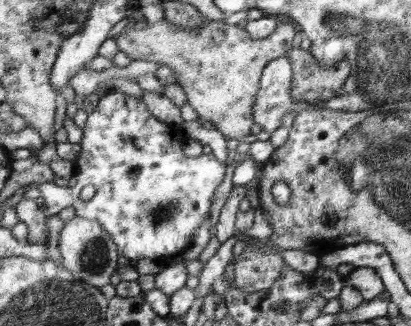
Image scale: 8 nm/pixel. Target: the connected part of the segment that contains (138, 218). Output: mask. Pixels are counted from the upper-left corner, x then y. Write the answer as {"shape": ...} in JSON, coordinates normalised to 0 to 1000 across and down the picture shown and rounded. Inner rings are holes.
{"shape":[[[280,276],[253,288],[202,390],[195,469],[180,494],[182,543],[190,546],[185,571],[151,580],[136,561],[78,564],[102,595],[95,623],[112,635],[107,656],[141,660],[158,638],[180,638],[182,663],[234,675],[253,702],[251,715],[277,733],[287,779],[316,798],[377,798],[389,794],[389,785],[438,779],[467,748],[472,712],[506,663],[516,595],[540,558],[552,518],[516,472],[494,472],[482,485],[448,479],[448,402],[448,393],[428,393],[428,383],[414,387],[380,365],[341,304]],[[214,567],[234,574],[234,595],[214,620],[202,620],[195,592]]]}

